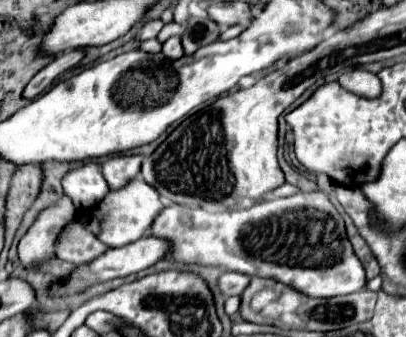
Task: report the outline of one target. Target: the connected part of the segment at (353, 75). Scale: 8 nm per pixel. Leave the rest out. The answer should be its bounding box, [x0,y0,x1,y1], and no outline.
[337,70,381,98]

